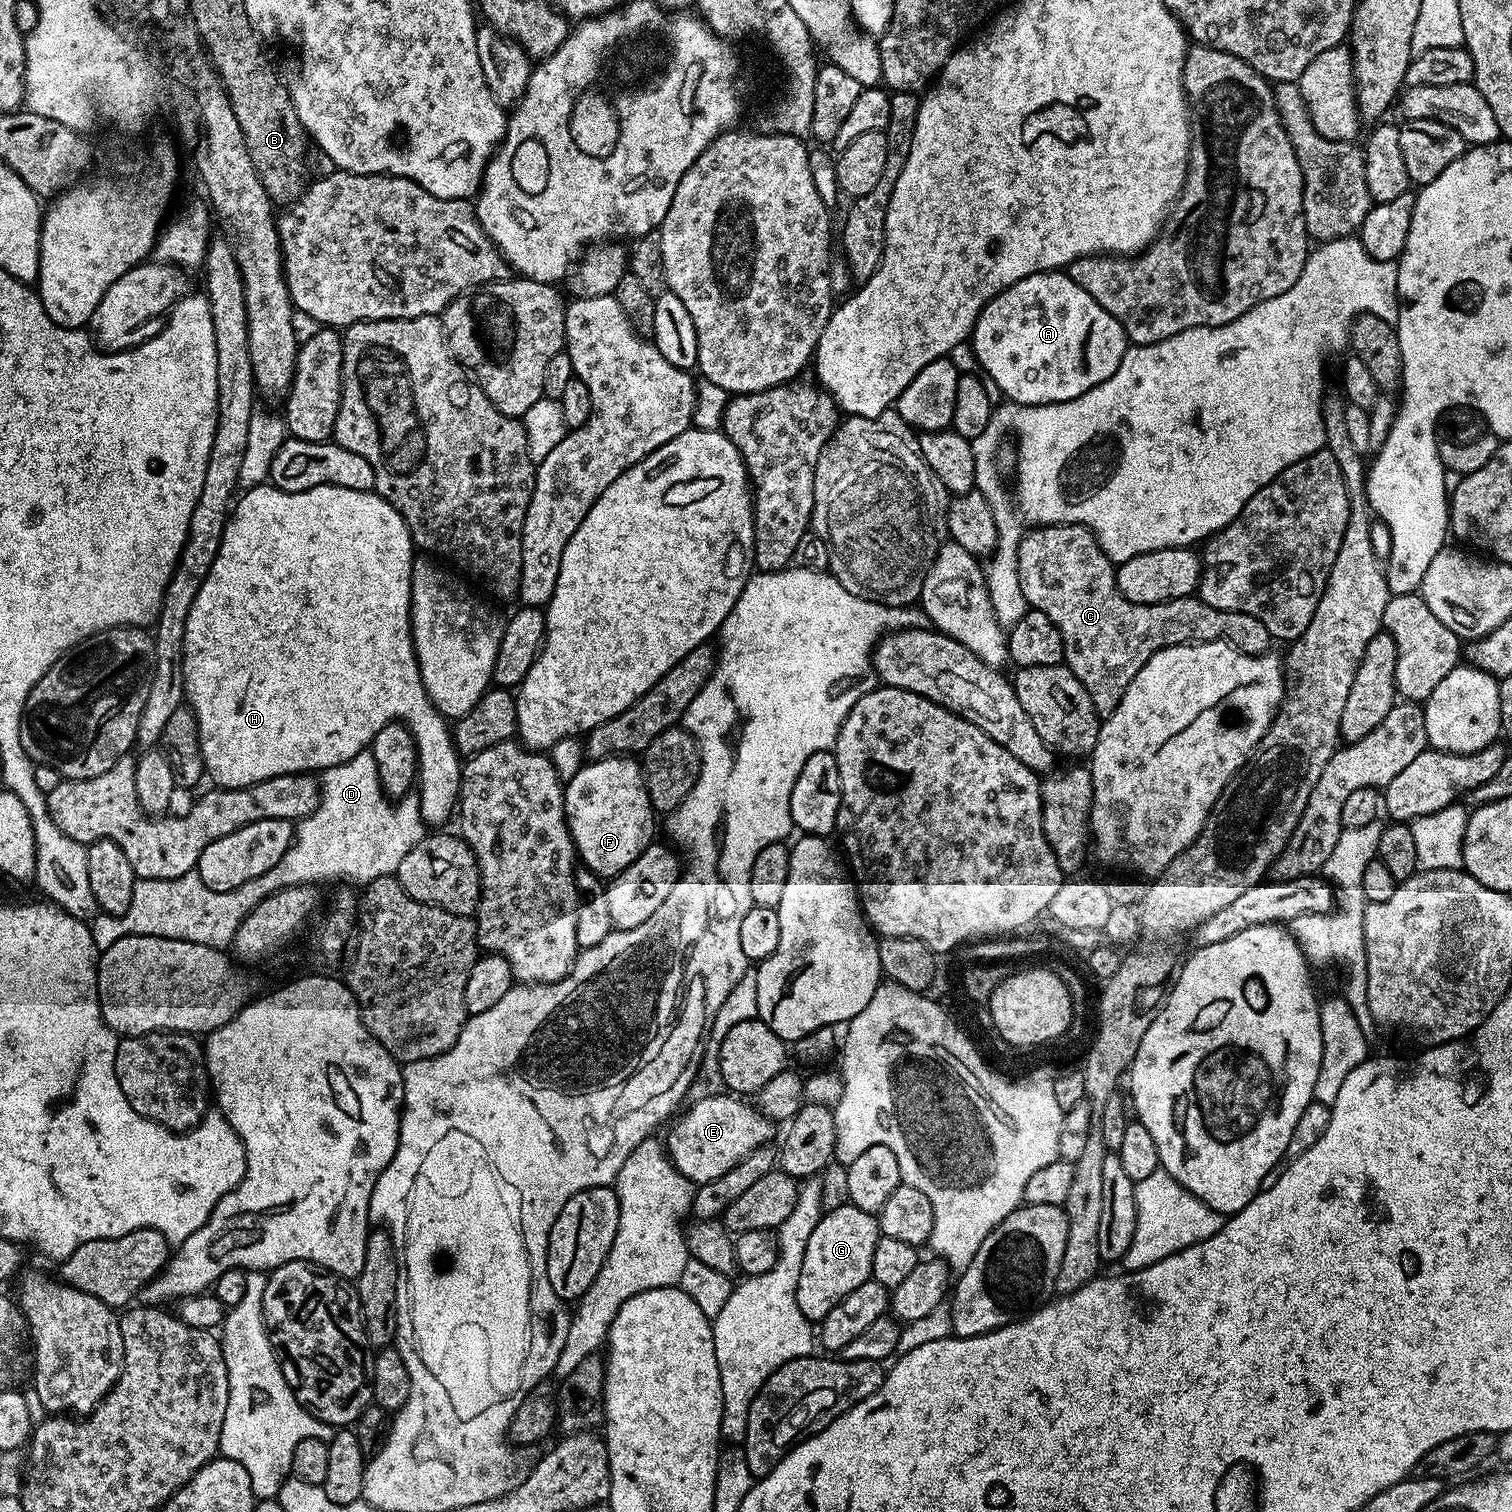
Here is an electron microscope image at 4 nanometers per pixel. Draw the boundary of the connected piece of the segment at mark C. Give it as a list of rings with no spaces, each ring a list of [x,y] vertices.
[[[1046,524],[1025,531],[1016,551],[1016,569],[1024,603],[1037,608],[1058,626],[1064,643],[1064,664],[1090,694],[1096,715],[1111,716],[1122,702],[1134,674],[1155,652],[1175,644],[1223,640],[1251,656],[1263,656],[1274,637],[1250,614],[1214,610],[1195,595],[1161,604],[1130,602],[1116,585],[1117,565],[1100,548],[1096,533],[1085,524]]]

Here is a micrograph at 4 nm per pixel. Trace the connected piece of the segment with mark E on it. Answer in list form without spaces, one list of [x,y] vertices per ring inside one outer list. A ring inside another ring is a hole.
[[[717,1094],[707,1096],[701,1100],[693,1099],[687,1105],[688,1113],[677,1122],[672,1128],[672,1148],[670,1144],[670,1159],[672,1165],[677,1168],[687,1180],[691,1180],[693,1185],[699,1186],[706,1182],[714,1182],[714,1178],[722,1178],[726,1170],[734,1170],[742,1158],[746,1158],[750,1153],[758,1150],[764,1144],[772,1144],[777,1125],[765,1112],[760,1111],[755,1103],[746,1101],[736,1094]]]

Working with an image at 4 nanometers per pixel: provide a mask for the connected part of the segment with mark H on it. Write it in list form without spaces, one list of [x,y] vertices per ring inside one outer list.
[[[264,482],[264,484],[258,485],[257,488],[250,489],[244,497],[242,496],[235,501],[234,507],[231,509],[228,521],[224,527],[224,533],[222,534],[222,546],[218,546],[218,558],[214,558],[214,566],[210,566],[210,574],[206,574],[206,582],[202,582],[202,590],[198,590],[198,598],[194,598],[194,606],[190,606],[190,618],[186,618],[184,694],[187,707],[191,708],[198,722],[200,749],[202,750],[207,779],[209,781],[212,779],[211,783],[221,788],[245,788],[251,784],[262,782],[266,778],[274,778],[282,774],[294,774],[295,772],[316,774],[330,766],[338,766],[342,762],[354,758],[354,754],[365,751],[371,745],[374,734],[378,734],[378,730],[382,730],[382,726],[393,722],[403,722],[412,731],[412,740],[416,744],[418,788],[420,784],[418,799],[420,801],[421,818],[423,818],[425,825],[428,826],[432,826],[432,824],[444,824],[451,816],[453,819],[460,799],[460,769],[462,767],[462,760],[456,751],[456,745],[452,742],[449,721],[441,716],[440,711],[433,706],[432,699],[426,694],[424,683],[420,677],[420,667],[416,661],[416,648],[412,645],[412,561],[414,559],[414,545],[406,522],[400,517],[398,510],[394,510],[394,506],[390,506],[380,496],[377,496],[375,491],[363,492],[362,490],[350,490],[342,486],[330,486],[327,484],[326,486],[314,486],[310,490],[302,490],[301,492],[287,492],[281,488],[273,488],[271,483]]]

